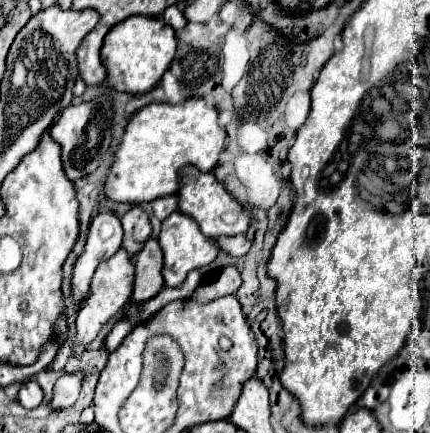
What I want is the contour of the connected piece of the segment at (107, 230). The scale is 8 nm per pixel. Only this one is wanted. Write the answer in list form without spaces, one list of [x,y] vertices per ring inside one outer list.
[[[98,213],[90,225],[88,239],[84,245],[84,251],[74,263],[72,273],[72,297],[78,307],[88,299],[90,295],[90,281],[96,271],[96,267],[110,259],[122,243],[122,223],[114,213]]]

